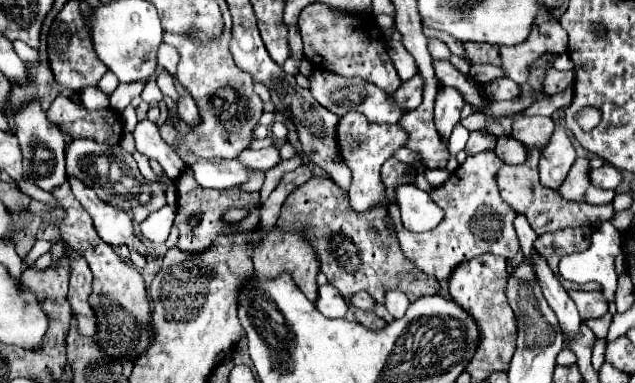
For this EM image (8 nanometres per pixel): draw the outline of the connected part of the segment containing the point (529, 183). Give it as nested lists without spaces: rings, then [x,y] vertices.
[[[529,151],[529,159],[523,165],[507,165],[503,163],[497,173],[497,185],[501,191],[501,197],[507,205],[511,205],[517,213],[525,215],[531,229],[537,235],[567,229],[567,227],[593,227],[605,219],[613,217],[613,205],[589,205],[589,203],[569,203],[563,199],[557,191],[551,191],[549,187],[543,187],[539,183],[539,169],[537,169],[537,157],[539,151]]]

